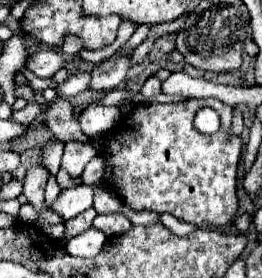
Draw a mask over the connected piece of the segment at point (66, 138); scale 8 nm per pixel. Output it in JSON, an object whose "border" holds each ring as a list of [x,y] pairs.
{"border":[[[57,94],[57,100],[51,102],[49,112],[45,114],[45,124],[59,142],[71,142],[71,140],[89,142],[89,136],[81,132],[79,122],[75,120],[73,106],[61,94]]]}

